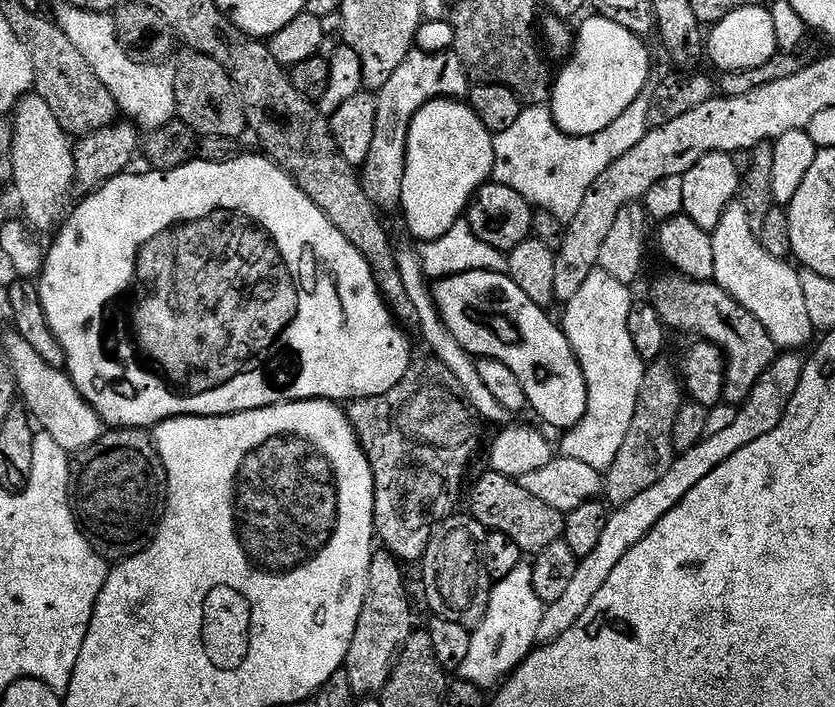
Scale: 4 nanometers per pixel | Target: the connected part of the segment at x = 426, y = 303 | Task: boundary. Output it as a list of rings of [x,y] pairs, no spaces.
[[[397,247],[396,261],[398,262],[398,271],[402,273],[402,283],[406,286],[406,294],[409,295],[410,302],[414,302],[420,336],[424,339],[425,346],[432,351],[429,353],[435,360],[442,362],[442,366],[446,366],[446,370],[450,370],[450,374],[454,374],[454,378],[458,378],[458,386],[462,386],[466,398],[472,403],[472,409],[481,421],[489,420],[490,423],[496,424],[495,426],[507,425],[510,420],[509,412],[496,401],[494,394],[490,394],[486,382],[482,382],[482,374],[478,374],[476,369],[477,361],[469,356],[466,350],[462,350],[458,338],[454,338],[454,334],[450,334],[450,329],[446,326],[442,314],[437,310],[432,297],[432,284],[428,275],[422,270],[419,251],[415,247]]]

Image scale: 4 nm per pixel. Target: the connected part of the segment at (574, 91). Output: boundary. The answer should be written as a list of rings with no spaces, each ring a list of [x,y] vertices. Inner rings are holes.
[[[592,14],[585,22],[584,32],[585,42],[593,44],[592,52],[586,53],[576,68],[565,63],[564,73],[555,77],[552,85],[552,119],[571,136],[593,136],[606,130],[649,87],[648,52],[639,35],[599,14]]]

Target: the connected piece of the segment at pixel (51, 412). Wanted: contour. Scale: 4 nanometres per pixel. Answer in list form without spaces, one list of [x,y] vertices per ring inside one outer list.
[[[12,330],[2,344],[3,352],[8,355],[8,361],[16,375],[16,390],[23,407],[28,409],[29,416],[38,425],[39,431],[50,434],[58,446],[62,446],[75,454],[85,448],[94,446],[106,431],[106,425],[96,411],[84,400],[83,394],[74,386],[67,371],[42,362],[42,358],[34,351],[34,346],[26,342],[19,332]]]

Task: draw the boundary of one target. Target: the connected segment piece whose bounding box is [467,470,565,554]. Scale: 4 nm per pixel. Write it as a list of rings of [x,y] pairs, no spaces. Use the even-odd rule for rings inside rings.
[[[491,470],[472,488],[472,497],[468,500],[467,511],[488,532],[501,532],[506,538],[518,542],[521,553],[535,554],[554,546],[564,538],[565,513],[554,510],[542,498],[534,498],[530,490],[522,490],[519,479],[503,476]]]

